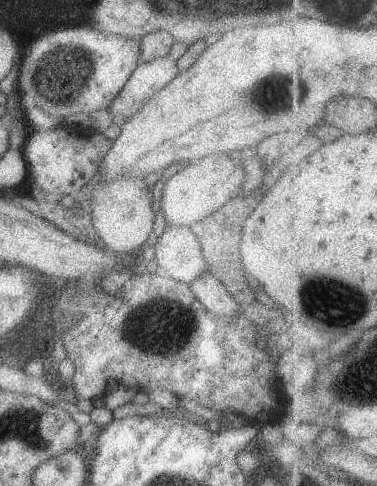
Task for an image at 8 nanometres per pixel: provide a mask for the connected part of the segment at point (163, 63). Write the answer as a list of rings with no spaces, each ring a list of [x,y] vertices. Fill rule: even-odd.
[[[169,55],[162,56],[147,63],[139,62],[117,98],[110,104],[109,111],[114,115],[121,115],[126,118],[132,117],[158,90],[171,82],[177,76],[178,64]]]

